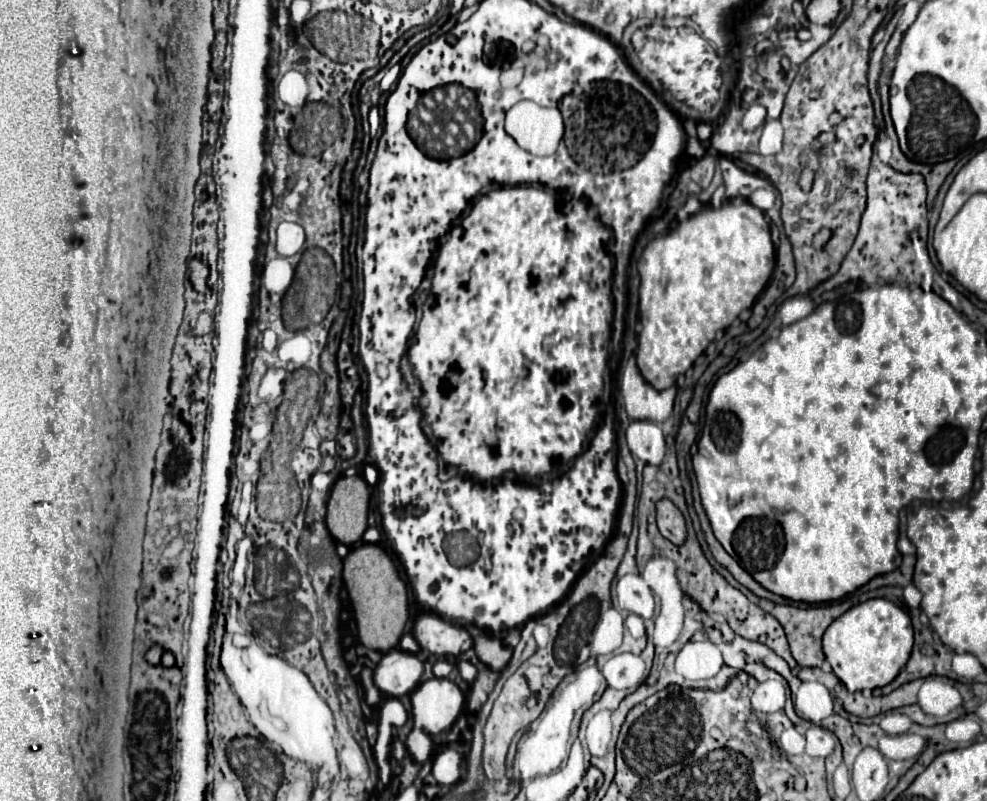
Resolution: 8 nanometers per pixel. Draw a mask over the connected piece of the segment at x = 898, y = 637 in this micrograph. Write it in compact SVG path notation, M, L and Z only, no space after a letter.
M872 598L852 606L846 610L846 614L842 614L842 618L836 618L830 624L830 630L826 630L822 636L826 660L830 662L832 672L850 692L890 684L908 662L912 644L914 632L908 614L884 598Z

